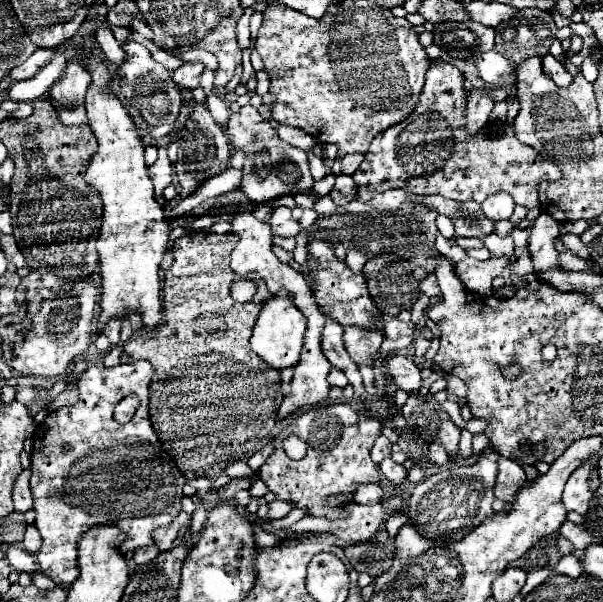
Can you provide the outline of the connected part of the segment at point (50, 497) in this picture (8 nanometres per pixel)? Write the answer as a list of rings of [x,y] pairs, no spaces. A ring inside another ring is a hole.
[[[135,361],[117,367],[93,365],[79,377],[79,401],[75,405],[51,411],[33,435],[31,491],[33,509],[37,513],[35,527],[43,537],[37,563],[41,563],[41,573],[51,577],[57,585],[71,585],[77,579],[77,541],[87,527],[117,525],[129,535],[129,539],[123,543],[123,551],[133,551],[137,547],[153,545],[153,529],[169,525],[181,511],[181,481],[185,481],[185,477],[161,447],[161,441],[149,421],[149,383],[153,381],[153,375],[155,369],[149,361]],[[129,393],[135,393],[141,405],[129,423],[119,425],[113,419],[113,409]],[[65,443],[71,445],[69,453],[63,453]]]

